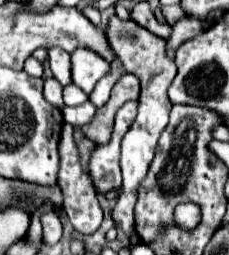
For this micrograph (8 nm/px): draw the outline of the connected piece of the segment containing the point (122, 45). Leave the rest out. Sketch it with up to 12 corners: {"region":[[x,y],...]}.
{"region":[[112,17],[106,37],[142,83],[122,139],[114,225],[134,237],[138,185],[172,109],[166,41]]}

